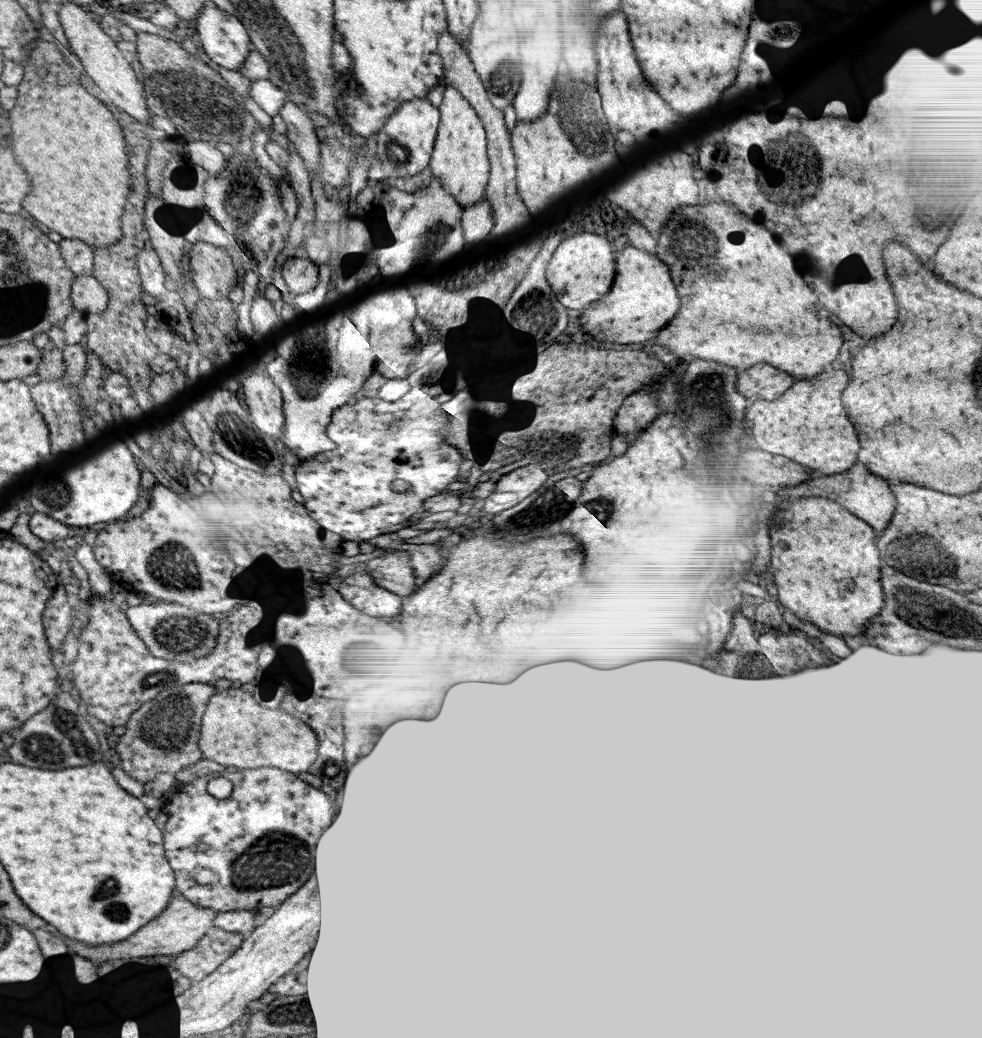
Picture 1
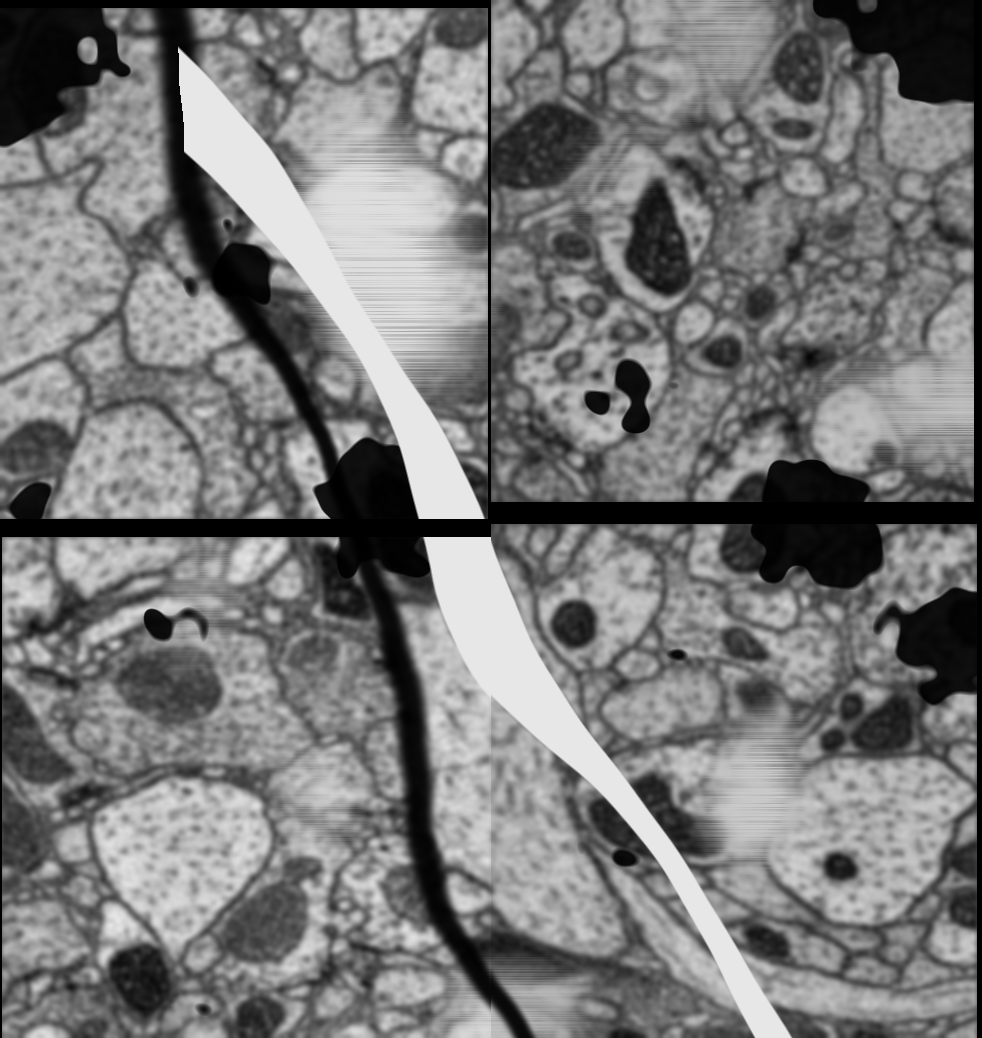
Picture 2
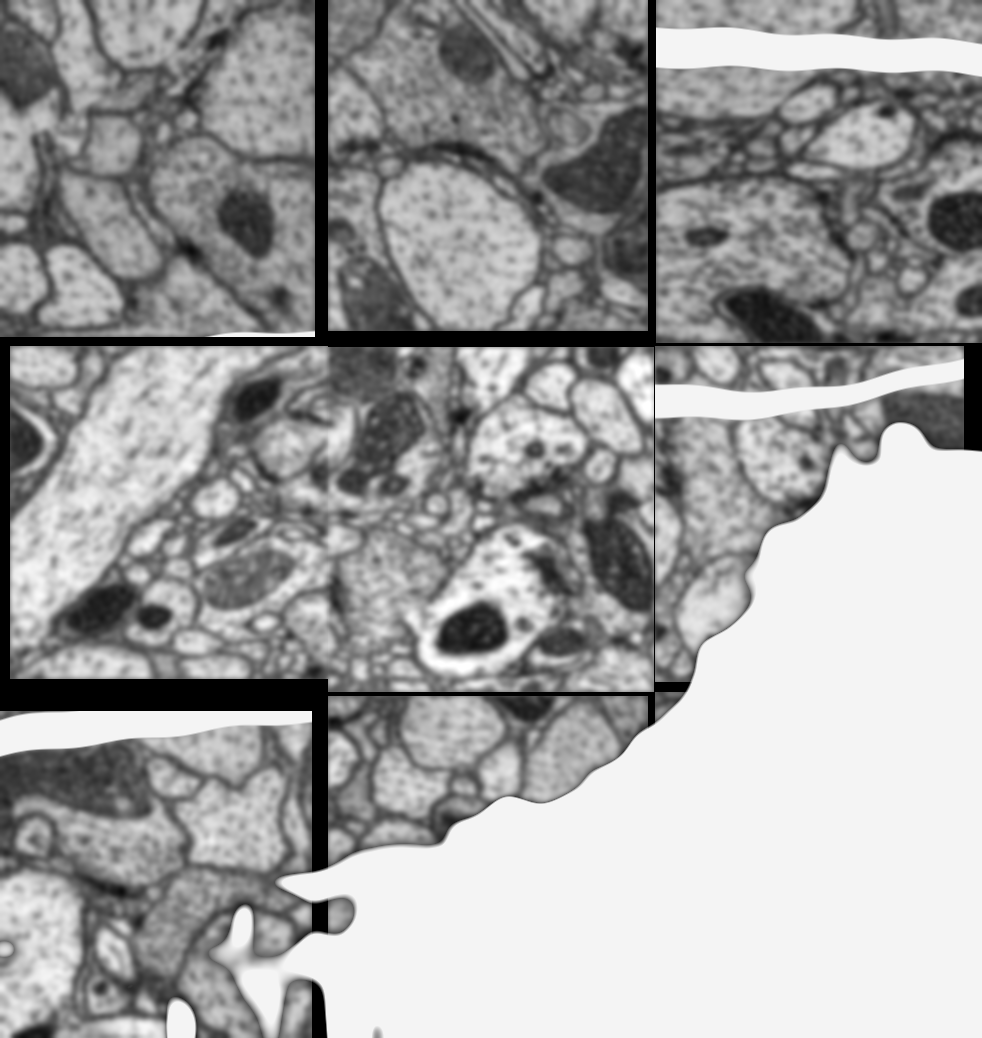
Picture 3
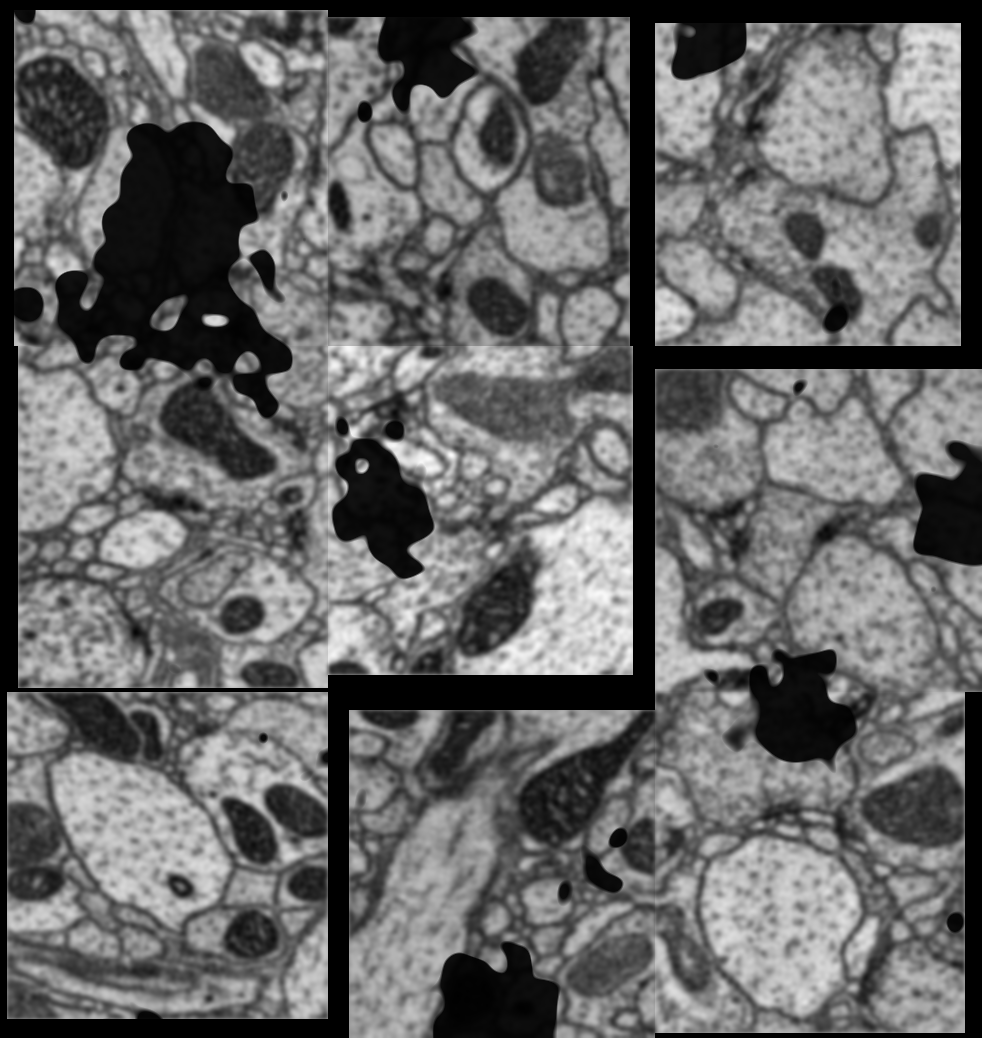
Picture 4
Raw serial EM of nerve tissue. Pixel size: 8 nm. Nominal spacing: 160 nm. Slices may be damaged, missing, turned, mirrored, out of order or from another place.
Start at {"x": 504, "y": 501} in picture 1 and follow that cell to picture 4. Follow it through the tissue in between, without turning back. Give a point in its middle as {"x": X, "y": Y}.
{"x": 563, "y": 499}

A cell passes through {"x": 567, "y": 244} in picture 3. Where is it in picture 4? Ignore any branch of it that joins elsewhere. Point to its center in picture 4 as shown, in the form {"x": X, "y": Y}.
{"x": 901, "y": 890}

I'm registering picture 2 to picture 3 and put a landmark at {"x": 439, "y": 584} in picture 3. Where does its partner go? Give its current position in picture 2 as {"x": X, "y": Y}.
{"x": 724, "y": 223}

